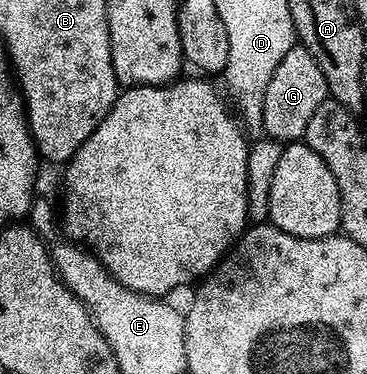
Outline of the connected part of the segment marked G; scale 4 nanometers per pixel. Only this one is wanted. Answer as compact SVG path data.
M294 46L286 53L286 58L278 62L278 70L274 70L274 78L270 78L270 86L266 86L266 102L262 102L262 132L267 139L278 140L281 144L295 144L303 141L306 125L318 106L329 99L326 78L322 78L322 70L318 70L318 62L302 46Z

